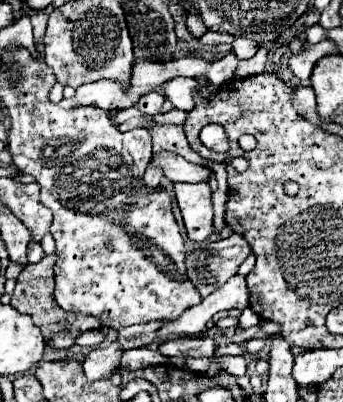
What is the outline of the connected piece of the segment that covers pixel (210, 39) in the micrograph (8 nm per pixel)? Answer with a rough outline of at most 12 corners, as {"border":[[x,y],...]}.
{"border":[[207,32],[199,42],[207,48],[233,44],[235,36]]}

